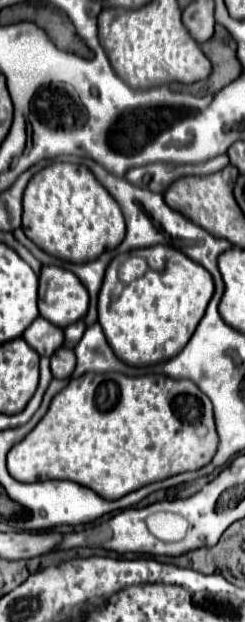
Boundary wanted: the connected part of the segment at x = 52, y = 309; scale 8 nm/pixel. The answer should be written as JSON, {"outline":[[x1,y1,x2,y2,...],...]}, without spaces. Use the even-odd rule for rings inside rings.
{"outline":[[49,265,39,275,39,315,57,327,67,327,85,317,89,293,67,269]]}

